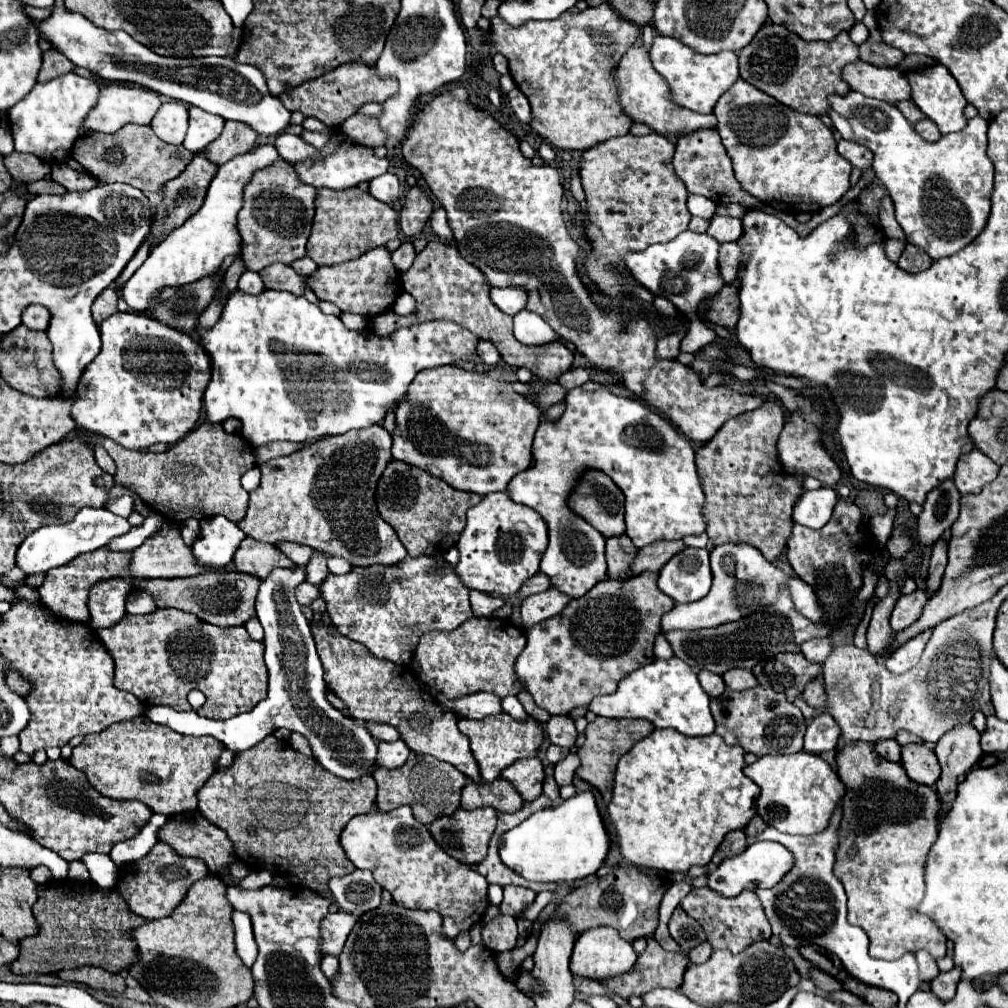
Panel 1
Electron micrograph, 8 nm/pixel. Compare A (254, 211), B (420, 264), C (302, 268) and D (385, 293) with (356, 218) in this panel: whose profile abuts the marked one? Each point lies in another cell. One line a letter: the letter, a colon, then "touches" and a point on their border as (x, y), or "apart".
A: touches (312, 222)
B: apart
C: touches (313, 260)
D: touches (353, 258)

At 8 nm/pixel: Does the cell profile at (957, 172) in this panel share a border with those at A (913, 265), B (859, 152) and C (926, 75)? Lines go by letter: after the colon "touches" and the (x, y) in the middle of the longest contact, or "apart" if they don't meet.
A: touches (922, 250)
B: touches (864, 146)
C: touches (956, 131)

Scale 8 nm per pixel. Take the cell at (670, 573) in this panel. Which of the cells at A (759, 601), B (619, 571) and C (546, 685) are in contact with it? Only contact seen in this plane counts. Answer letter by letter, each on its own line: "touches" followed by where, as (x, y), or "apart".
A: touches (710, 587)
B: apart
C: touches (662, 590)

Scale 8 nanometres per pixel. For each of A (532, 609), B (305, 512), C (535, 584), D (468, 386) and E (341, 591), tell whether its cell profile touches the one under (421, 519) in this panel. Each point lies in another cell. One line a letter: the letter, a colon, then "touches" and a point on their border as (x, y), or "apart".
A: apart
B: touches (382, 517)
C: apart
D: touches (438, 477)
E: touches (420, 555)

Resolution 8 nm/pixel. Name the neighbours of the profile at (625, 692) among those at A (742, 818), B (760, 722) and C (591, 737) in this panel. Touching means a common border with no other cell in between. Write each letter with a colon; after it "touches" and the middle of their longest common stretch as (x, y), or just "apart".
A: touches (684, 734)
B: touches (712, 715)
C: touches (628, 718)

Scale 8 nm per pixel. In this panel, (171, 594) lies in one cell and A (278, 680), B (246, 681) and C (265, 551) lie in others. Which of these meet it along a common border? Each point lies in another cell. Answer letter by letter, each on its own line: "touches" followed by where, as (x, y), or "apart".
A: touches (256, 597)
B: touches (199, 618)
C: touches (247, 572)

